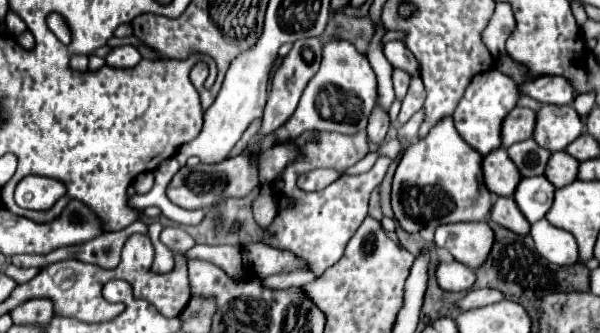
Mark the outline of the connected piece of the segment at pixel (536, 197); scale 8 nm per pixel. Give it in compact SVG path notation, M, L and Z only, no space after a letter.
M530 177L522 179L516 187L514 201L518 203L520 211L530 223L536 223L538 219L546 217L546 211L550 211L554 203L554 185L542 177Z

